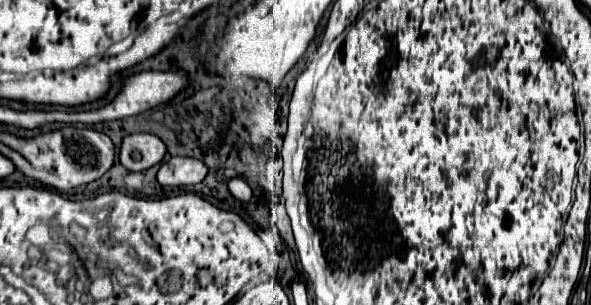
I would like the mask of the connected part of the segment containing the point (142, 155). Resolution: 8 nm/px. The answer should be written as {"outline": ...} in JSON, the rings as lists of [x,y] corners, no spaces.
{"outline":[[[127,134],[121,142],[119,162],[131,172],[143,172],[165,156],[165,144],[155,134]]]}

